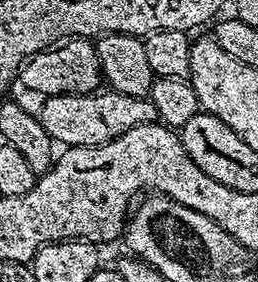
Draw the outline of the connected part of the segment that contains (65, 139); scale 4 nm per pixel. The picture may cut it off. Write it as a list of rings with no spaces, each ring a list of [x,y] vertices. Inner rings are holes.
[[[98,89],[90,95],[51,95],[42,103],[39,118],[43,129],[54,144],[65,147],[107,145],[107,141],[115,141],[140,123],[158,122],[157,110],[149,98],[136,99],[112,89]]]

